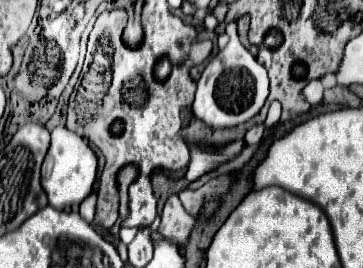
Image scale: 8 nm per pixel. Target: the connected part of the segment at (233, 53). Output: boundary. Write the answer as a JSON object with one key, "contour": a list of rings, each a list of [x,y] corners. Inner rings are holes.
{"contour":[[[225,23],[225,33],[231,37],[225,49],[221,49],[201,73],[197,81],[197,93],[193,101],[193,113],[213,129],[235,127],[255,117],[269,95],[267,71],[255,71],[255,57],[241,45],[237,37],[237,25]]]}

